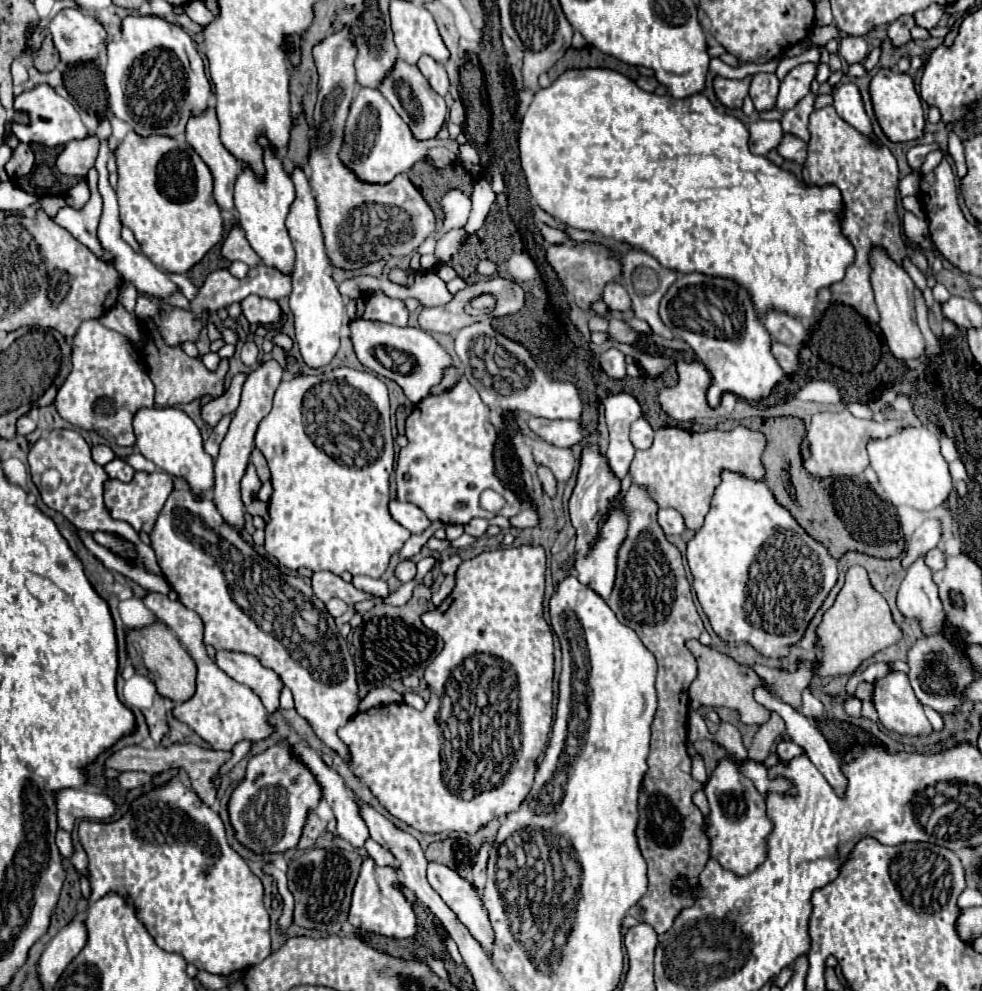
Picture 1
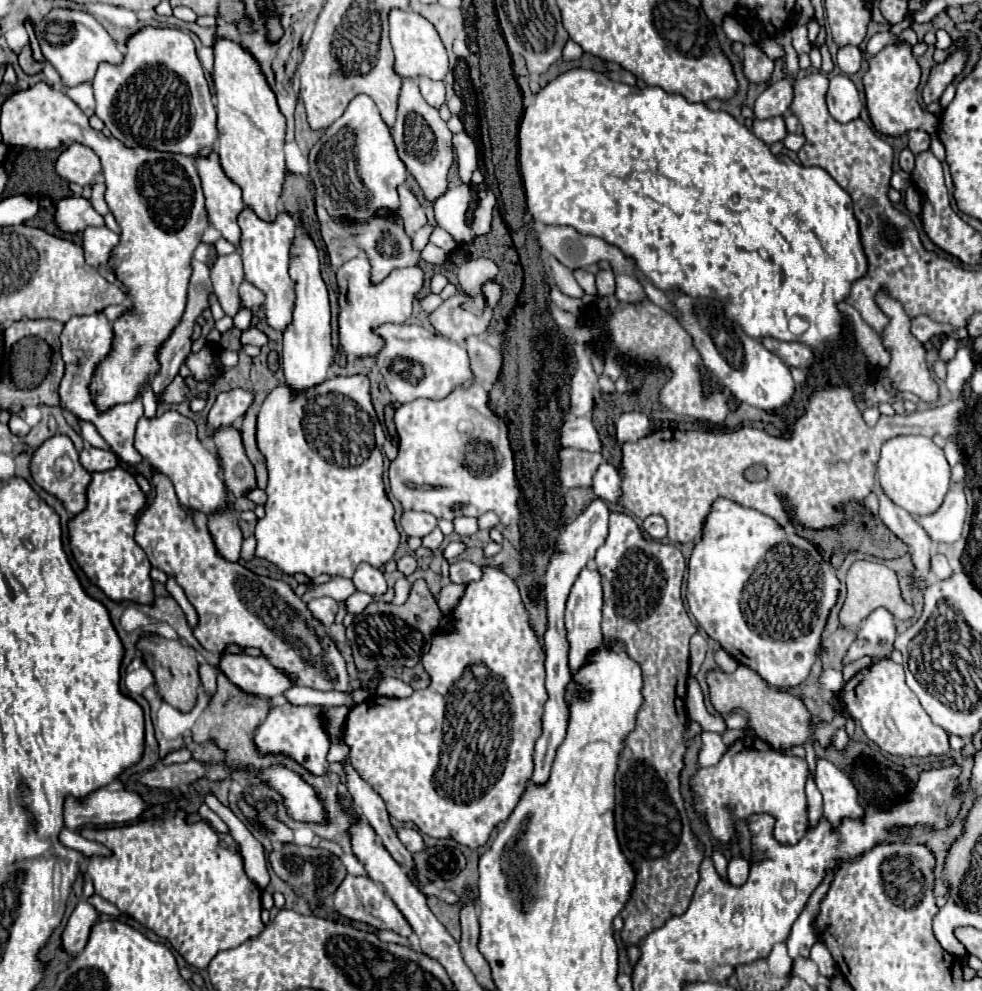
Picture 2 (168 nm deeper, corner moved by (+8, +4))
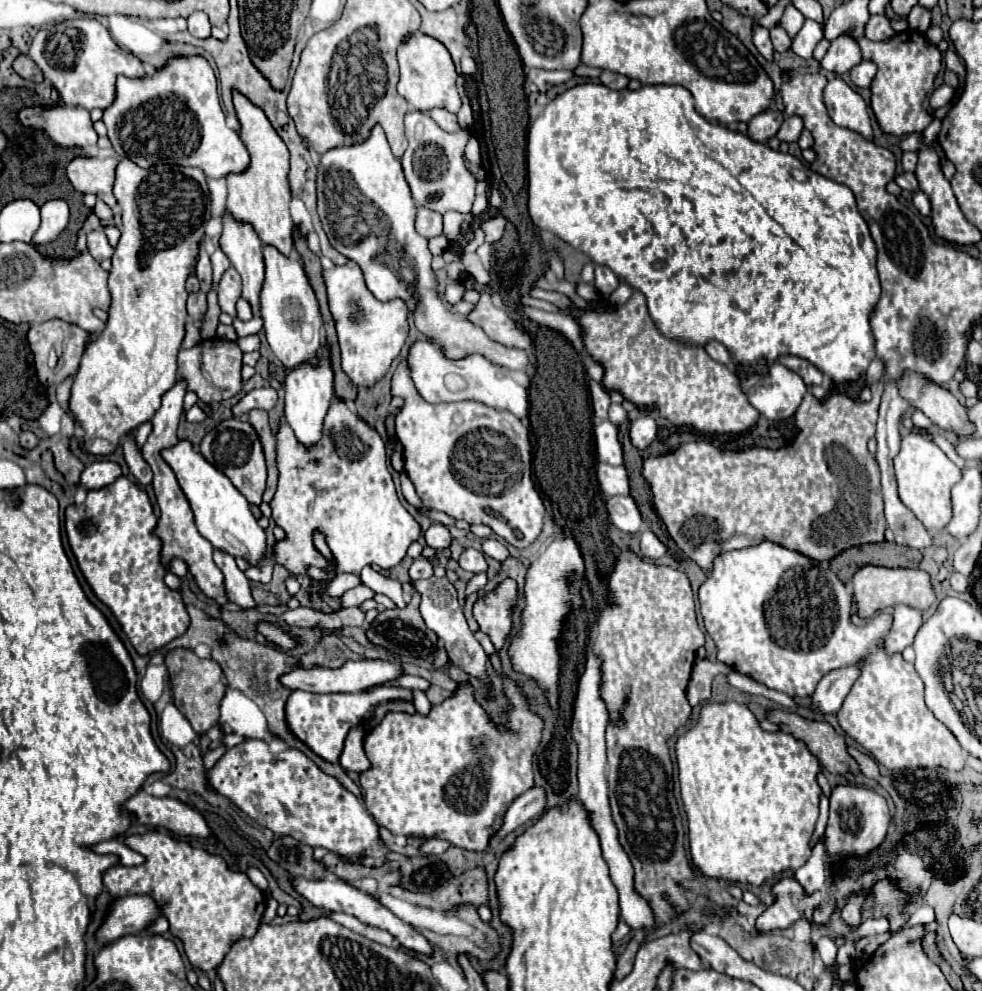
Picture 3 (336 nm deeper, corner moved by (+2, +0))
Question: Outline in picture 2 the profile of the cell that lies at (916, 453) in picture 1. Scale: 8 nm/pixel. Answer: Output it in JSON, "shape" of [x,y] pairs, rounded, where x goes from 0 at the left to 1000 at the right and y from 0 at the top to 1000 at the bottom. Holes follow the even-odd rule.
{"shape":[[[912,440],[898,450],[894,464],[894,488],[900,492],[902,501],[916,513],[931,521],[943,521],[957,513],[965,490],[967,490],[967,470],[961,462],[959,452],[955,452],[943,440]]]}

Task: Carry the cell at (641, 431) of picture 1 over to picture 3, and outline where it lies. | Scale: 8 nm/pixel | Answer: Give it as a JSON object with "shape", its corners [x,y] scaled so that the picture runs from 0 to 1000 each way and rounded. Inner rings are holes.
{"shape":[[[652,420],[642,428],[642,444],[648,452],[656,454],[668,442],[668,426],[664,420]]]}

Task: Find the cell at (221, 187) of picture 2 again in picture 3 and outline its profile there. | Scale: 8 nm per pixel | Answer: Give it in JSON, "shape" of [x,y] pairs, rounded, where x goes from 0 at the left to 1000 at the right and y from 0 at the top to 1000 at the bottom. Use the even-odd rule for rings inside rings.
{"shape":[[[234,214],[226,218],[226,238],[224,250],[234,260],[236,268],[242,272],[248,285],[246,299],[263,313],[263,297],[269,285],[269,264],[267,264],[267,244],[261,238],[257,226],[240,222]]]}

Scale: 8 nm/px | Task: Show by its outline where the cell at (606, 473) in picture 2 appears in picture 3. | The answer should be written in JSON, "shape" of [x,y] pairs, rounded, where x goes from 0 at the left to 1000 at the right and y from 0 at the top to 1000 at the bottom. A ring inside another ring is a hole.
{"shape":[[[621,501],[617,505],[617,515],[629,535],[637,539],[648,539],[654,535],[654,521],[642,501]]]}

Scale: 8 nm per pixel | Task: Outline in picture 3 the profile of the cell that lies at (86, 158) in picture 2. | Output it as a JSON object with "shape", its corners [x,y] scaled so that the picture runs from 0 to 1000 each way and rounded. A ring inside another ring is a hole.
{"shape":[[[77,157],[67,174],[71,186],[88,196],[96,196],[98,200],[106,202],[112,210],[118,210],[118,200],[114,196],[116,186],[116,170],[120,161],[118,159],[96,159],[96,157]]]}

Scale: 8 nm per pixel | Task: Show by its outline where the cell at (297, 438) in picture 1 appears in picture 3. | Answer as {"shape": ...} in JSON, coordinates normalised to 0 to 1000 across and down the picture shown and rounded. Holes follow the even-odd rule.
{"shape":[[[340,402],[334,420],[330,422],[330,440],[326,442],[326,448],[318,448],[318,452],[310,452],[289,428],[289,422],[283,426],[281,436],[281,470],[285,476],[283,494],[275,507],[277,511],[277,523],[279,527],[291,537],[287,545],[281,545],[279,559],[269,561],[269,569],[265,573],[253,573],[251,581],[259,587],[275,587],[275,577],[281,569],[289,571],[297,581],[312,581],[312,575],[316,571],[330,573],[330,561],[322,557],[322,551],[318,549],[318,537],[326,533],[330,537],[330,543],[334,545],[334,553],[338,557],[338,565],[342,565],[342,577],[356,577],[367,581],[367,575],[377,569],[385,569],[387,573],[401,573],[407,569],[407,565],[413,561],[415,551],[426,545],[428,531],[426,527],[413,517],[413,513],[405,507],[399,480],[393,470],[393,454],[387,438],[369,424],[348,402]]]}

